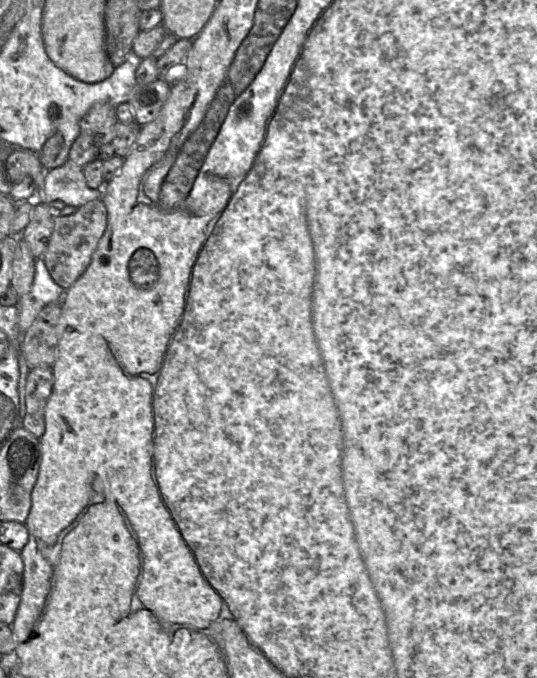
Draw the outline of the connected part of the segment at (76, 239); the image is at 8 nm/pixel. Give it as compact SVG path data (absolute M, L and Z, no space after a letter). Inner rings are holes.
M96 199L77 208L72 215L55 215L53 222L53 231L42 259L55 283L67 290L89 266L106 228L107 210L102 199Z

